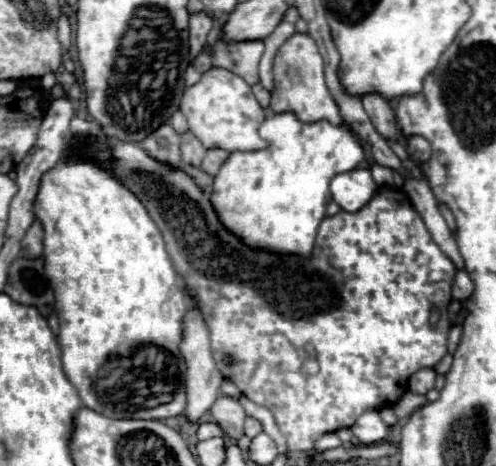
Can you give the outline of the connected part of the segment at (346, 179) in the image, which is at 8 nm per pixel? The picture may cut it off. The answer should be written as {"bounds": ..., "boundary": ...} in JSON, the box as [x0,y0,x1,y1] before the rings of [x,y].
{"bounds":[331,169,377,211],"boundary":[[[353,169],[331,179],[333,201],[339,203],[343,211],[359,211],[377,191],[377,185],[369,169]]]}

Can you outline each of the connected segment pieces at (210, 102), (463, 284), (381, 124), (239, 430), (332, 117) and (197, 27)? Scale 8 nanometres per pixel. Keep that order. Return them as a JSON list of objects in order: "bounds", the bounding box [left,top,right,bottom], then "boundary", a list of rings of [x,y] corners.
[{"bounds":[179,69,267,153],"boundary":[[[209,69],[201,75],[201,79],[185,89],[179,109],[187,117],[191,133],[203,143],[205,149],[219,147],[229,153],[233,151],[255,151],[267,147],[267,143],[259,137],[259,125],[265,121],[265,111],[255,99],[251,87],[239,75],[227,69]]]},{"bounds":[453,271,473,303],"boundary":[[[457,271],[455,275],[455,283],[453,283],[453,299],[465,303],[473,293],[473,283],[467,275],[467,271]]]},{"bounds":[361,93,399,141],"boundary":[[[369,93],[369,95],[361,97],[361,103],[363,103],[363,109],[371,117],[371,123],[375,125],[375,129],[379,131],[381,137],[385,137],[387,141],[399,137],[395,113],[391,111],[389,103],[383,97],[379,97],[377,93]]]},{"bounds":[211,395,247,439],"boundary":[[[221,395],[211,407],[211,415],[213,415],[215,423],[219,423],[219,427],[231,439],[239,439],[243,435],[243,423],[245,423],[247,415],[237,399]]]},{"bounds":[269,33,343,125],"boundary":[[[295,33],[283,43],[283,47],[279,49],[275,57],[273,73],[275,73],[275,89],[273,89],[271,105],[269,105],[273,113],[291,111],[303,123],[315,123],[315,121],[325,119],[331,125],[343,125],[339,107],[325,85],[323,57],[319,55],[319,49],[315,47],[315,41],[309,35]]]},{"bounds":[189,13,213,59],"boundary":[[[197,13],[189,17],[189,47],[191,47],[191,59],[195,59],[207,41],[207,33],[211,31],[213,19],[205,13]]]}]

